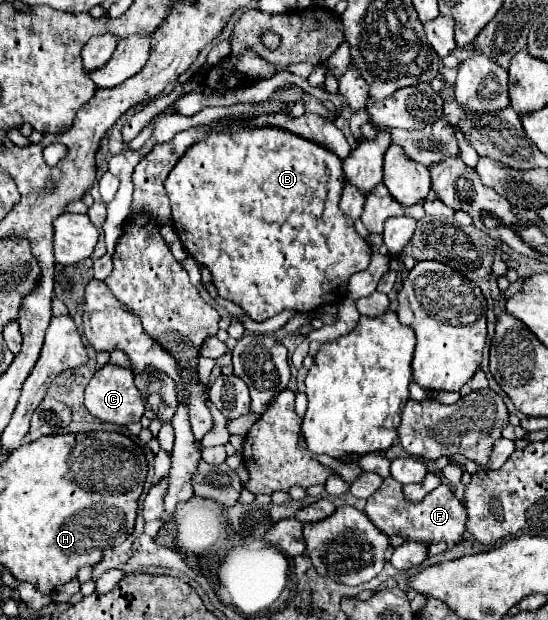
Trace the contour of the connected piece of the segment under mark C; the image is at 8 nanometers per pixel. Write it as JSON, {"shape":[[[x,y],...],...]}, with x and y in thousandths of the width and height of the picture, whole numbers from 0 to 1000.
{"shape":[[[193,587],[190,594],[182,594],[168,613],[157,623],[157,658],[168,671],[175,671],[179,677],[190,681],[208,681],[208,684],[234,684],[234,681],[252,681],[263,668],[263,648],[259,639],[245,619],[245,603],[237,594],[219,594],[208,587]]]}

